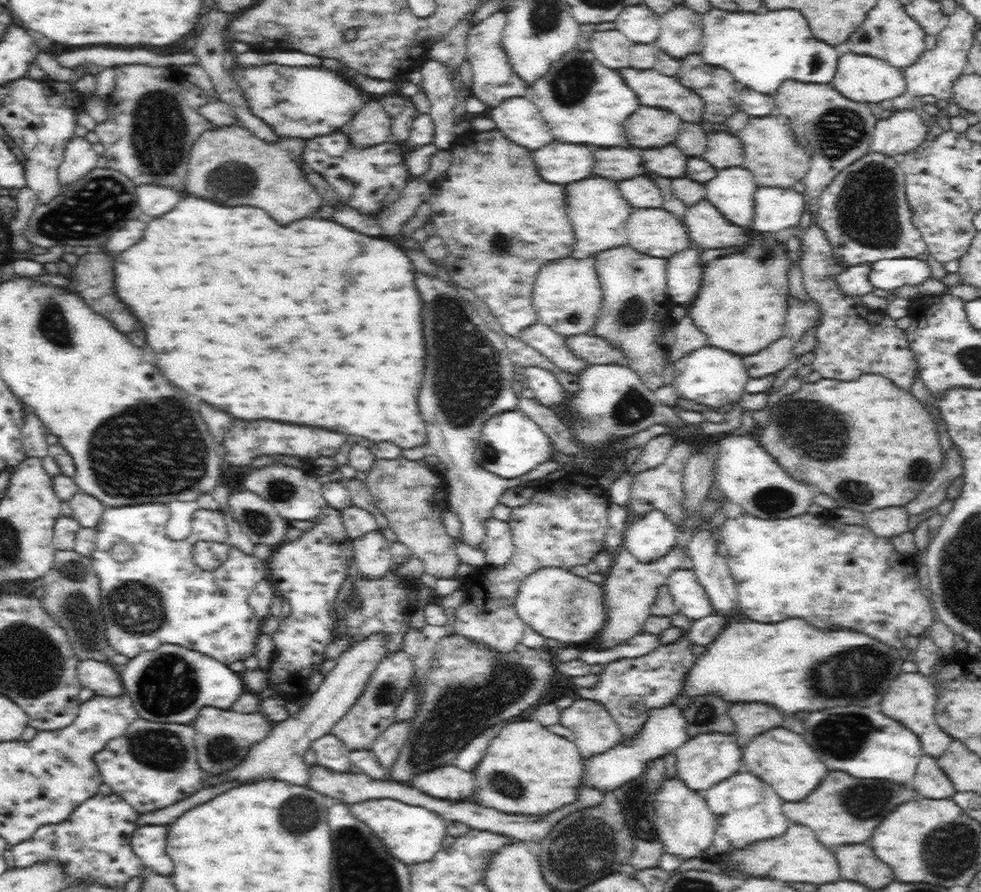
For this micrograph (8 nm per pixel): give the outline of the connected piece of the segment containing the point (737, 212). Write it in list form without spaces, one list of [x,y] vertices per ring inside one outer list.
[[[743,167],[717,171],[712,180],[703,183],[705,198],[724,219],[747,228],[754,217],[757,191],[752,173]]]

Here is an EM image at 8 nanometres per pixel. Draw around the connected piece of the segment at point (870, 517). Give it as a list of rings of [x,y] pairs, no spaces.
[[[886,507],[864,513],[865,525],[875,536],[880,538],[896,538],[908,532],[908,513],[905,507]]]

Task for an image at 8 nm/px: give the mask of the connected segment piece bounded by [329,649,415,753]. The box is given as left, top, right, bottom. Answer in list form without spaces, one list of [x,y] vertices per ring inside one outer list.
[[[403,649],[391,652],[372,672],[360,696],[330,728],[329,734],[344,743],[348,752],[372,751],[376,739],[397,721],[397,710],[403,694],[415,674],[410,655]]]

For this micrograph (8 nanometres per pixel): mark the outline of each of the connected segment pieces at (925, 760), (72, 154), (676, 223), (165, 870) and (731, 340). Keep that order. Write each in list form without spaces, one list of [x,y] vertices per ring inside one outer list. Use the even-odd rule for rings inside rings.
[[[923,755],[920,759],[912,784],[914,790],[924,798],[950,799],[957,793],[950,779],[939,767],[937,759],[928,755]]]
[[[74,137],[67,144],[66,154],[59,166],[58,183],[60,188],[74,184],[93,168],[96,168],[99,156],[85,138]]]
[[[662,208],[633,210],[627,220],[629,245],[642,255],[670,258],[690,248],[686,226]]]
[[[139,826],[131,838],[132,850],[149,872],[168,876],[174,862],[166,850],[166,826]]]
[[[768,236],[760,244],[748,247],[752,248],[748,252],[728,258],[718,257],[704,264],[702,284],[695,299],[688,306],[687,316],[704,334],[708,347],[742,358],[758,355],[758,352],[766,350],[782,336],[787,314],[785,300],[789,292],[788,266],[793,256],[788,254],[785,244],[776,242],[773,236]]]

